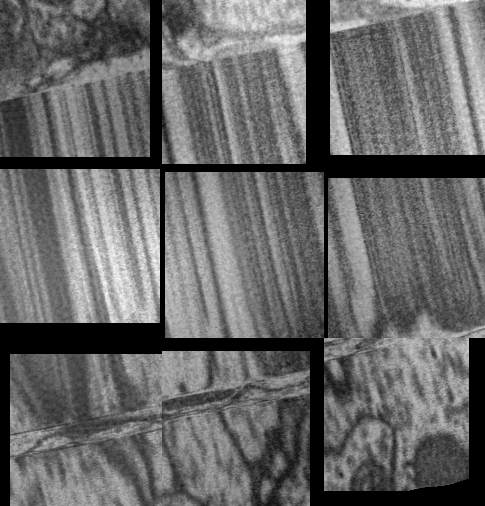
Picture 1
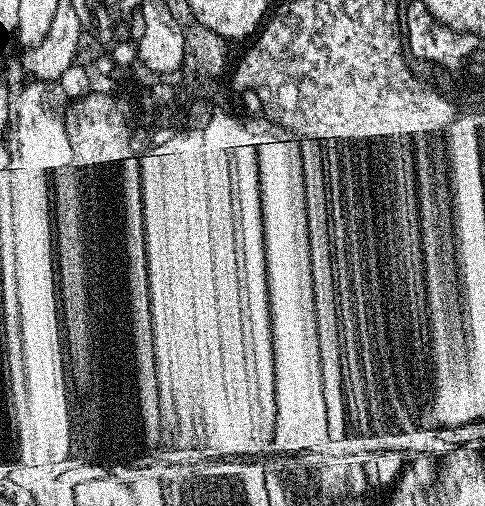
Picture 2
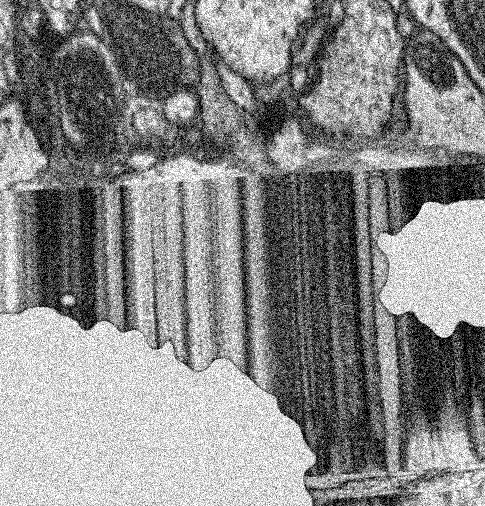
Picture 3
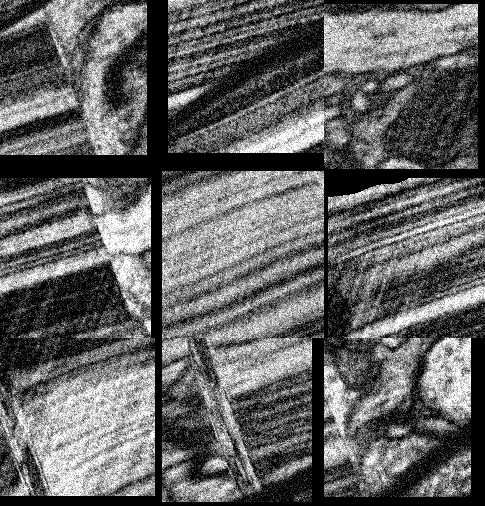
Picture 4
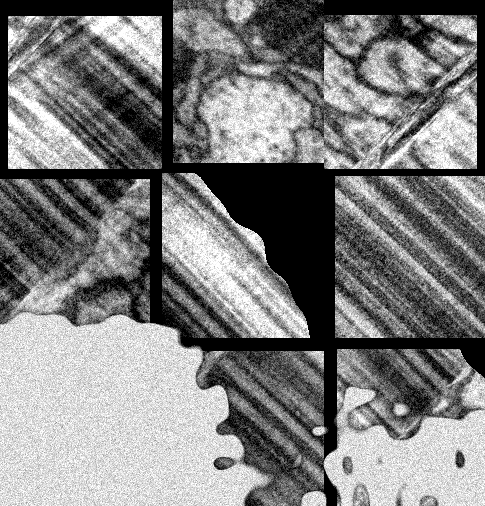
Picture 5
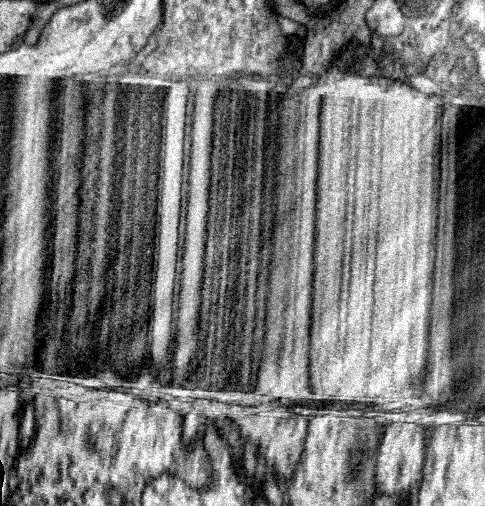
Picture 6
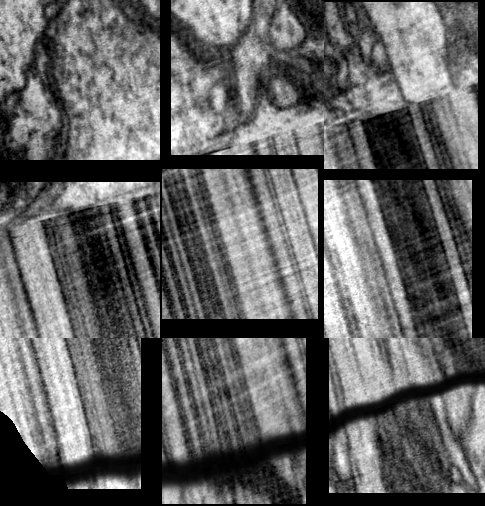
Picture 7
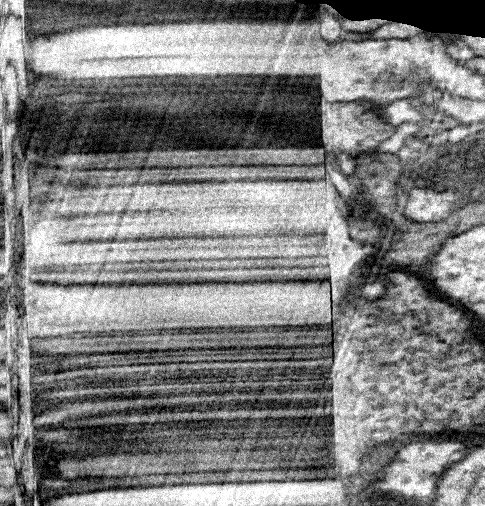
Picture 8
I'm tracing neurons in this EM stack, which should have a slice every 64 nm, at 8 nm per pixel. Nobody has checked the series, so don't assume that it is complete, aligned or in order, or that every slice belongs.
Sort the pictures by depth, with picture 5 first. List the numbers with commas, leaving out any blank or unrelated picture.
5, 3, 1, 6, 4, 7, 8, 2

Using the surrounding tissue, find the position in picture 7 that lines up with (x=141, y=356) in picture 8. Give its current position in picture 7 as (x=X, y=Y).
(x=209, y=361)

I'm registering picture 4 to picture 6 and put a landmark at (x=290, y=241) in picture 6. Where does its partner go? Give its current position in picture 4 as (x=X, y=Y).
(x=217, y=334)

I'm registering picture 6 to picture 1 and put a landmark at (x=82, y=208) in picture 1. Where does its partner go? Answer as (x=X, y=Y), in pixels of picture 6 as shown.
(x=432, y=225)

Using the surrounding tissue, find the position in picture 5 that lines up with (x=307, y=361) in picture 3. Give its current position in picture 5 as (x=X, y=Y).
(x=302, y=439)

